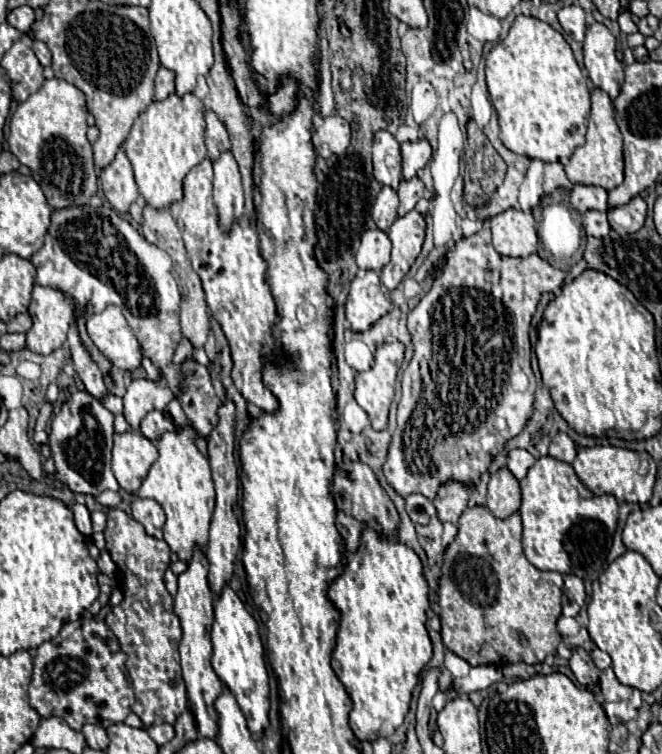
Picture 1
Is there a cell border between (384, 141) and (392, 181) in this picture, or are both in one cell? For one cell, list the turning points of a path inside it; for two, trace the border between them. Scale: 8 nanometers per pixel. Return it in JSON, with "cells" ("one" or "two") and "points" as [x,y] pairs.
{"cells":"one","points":[[396,159]]}

